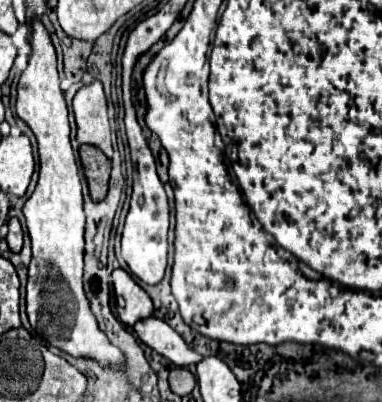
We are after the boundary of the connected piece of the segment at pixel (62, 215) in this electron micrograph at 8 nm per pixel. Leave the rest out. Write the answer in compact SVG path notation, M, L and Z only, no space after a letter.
M34 20L32 26L32 56L28 62L28 68L22 72L18 82L18 98L16 98L16 112L18 116L32 128L36 140L38 140L38 152L40 152L40 178L34 188L34 194L26 200L22 212L26 216L28 234L32 240L32 262L28 268L28 286L26 286L26 314L28 320L38 336L46 340L46 344L56 346L64 352L68 352L74 358L90 358L98 362L102 368L126 368L126 356L118 346L114 346L106 334L100 330L98 320L94 318L88 298L82 288L82 268L84 268L84 210L82 210L82 184L80 174L76 166L76 158L70 146L70 124L68 124L68 108L64 94L60 90L58 70L56 70L56 50L52 46L50 34L46 28Z

